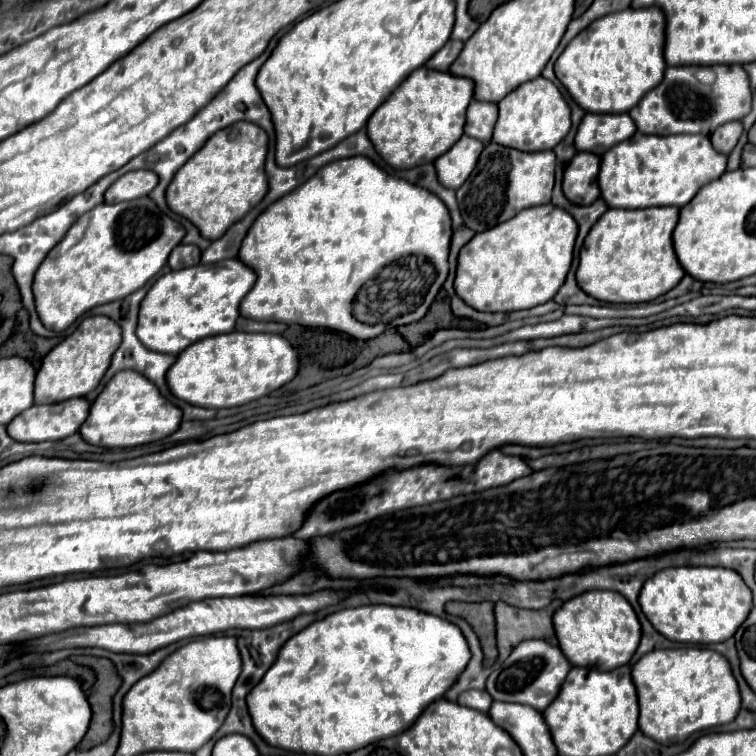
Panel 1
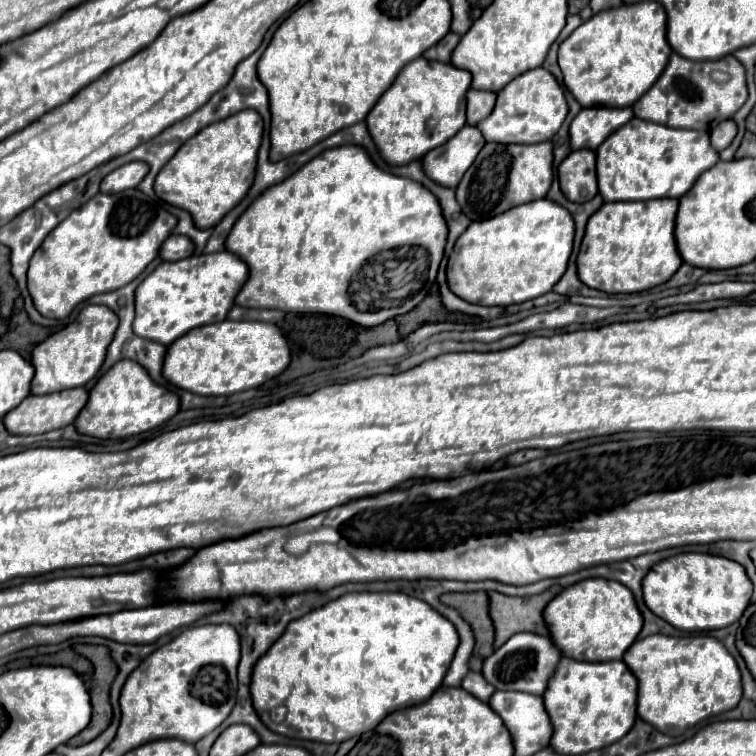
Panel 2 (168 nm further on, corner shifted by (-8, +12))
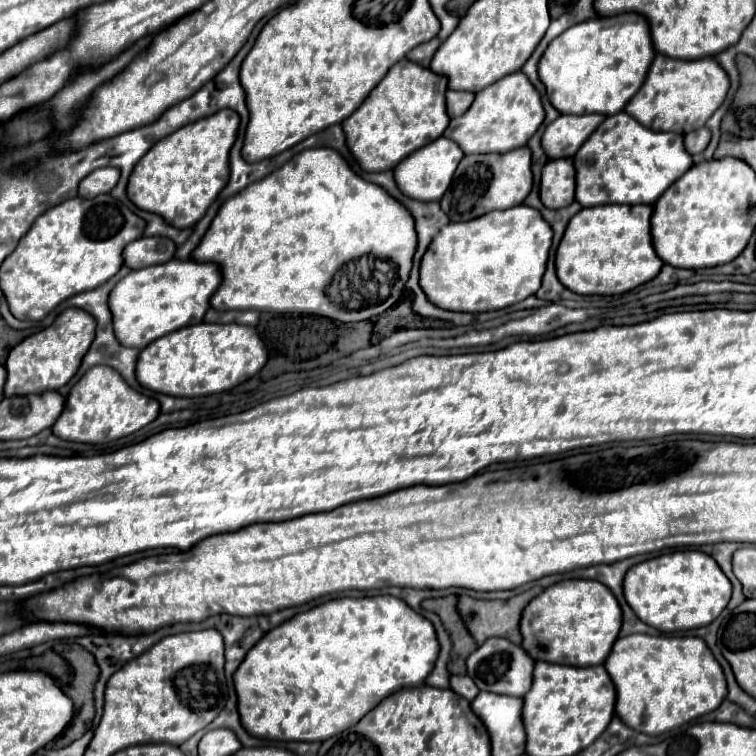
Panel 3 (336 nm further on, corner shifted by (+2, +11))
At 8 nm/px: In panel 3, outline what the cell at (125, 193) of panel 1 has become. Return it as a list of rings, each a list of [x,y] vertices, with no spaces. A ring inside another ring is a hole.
[[[114,167],[96,169],[94,173],[82,179],[82,185],[78,187],[78,195],[84,199],[92,199],[96,195],[110,193],[116,187],[118,179],[120,179],[120,169],[114,169]]]

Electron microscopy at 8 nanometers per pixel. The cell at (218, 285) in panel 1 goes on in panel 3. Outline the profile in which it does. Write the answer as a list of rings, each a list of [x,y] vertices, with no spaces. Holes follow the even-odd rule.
[[[172,259],[162,265],[150,265],[128,273],[110,293],[110,311],[114,315],[114,333],[126,347],[148,347],[154,339],[176,329],[202,323],[210,309],[210,297],[222,283],[222,269],[212,261]]]

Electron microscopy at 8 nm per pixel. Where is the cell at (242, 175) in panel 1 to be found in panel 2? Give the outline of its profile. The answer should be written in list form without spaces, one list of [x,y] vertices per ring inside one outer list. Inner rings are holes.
[[[244,110],[228,120],[202,128],[192,140],[186,140],[176,156],[168,160],[156,176],[154,192],[170,206],[190,212],[200,230],[214,228],[248,192],[256,174],[256,154],[262,142],[262,118],[258,112]]]

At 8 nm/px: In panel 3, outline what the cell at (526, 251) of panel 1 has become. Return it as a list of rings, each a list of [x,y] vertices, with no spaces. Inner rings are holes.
[[[528,205],[486,213],[474,221],[450,223],[422,257],[420,285],[424,293],[450,311],[482,313],[510,307],[540,289],[554,231],[542,213]]]

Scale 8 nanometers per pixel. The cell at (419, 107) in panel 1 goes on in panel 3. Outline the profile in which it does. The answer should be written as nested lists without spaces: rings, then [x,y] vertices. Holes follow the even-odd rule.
[[[408,59],[398,61],[386,73],[370,97],[342,123],[346,143],[364,171],[394,169],[416,149],[436,141],[446,131],[450,117],[446,113],[448,77],[438,75]]]

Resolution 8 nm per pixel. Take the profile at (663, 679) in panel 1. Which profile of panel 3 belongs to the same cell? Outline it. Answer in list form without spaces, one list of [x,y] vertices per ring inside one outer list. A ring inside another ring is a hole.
[[[628,635],[620,637],[612,653],[608,655],[604,667],[608,669],[614,685],[616,685],[616,715],[630,725],[632,729],[646,733],[646,735],[660,735],[672,729],[678,729],[696,717],[702,717],[714,709],[720,707],[720,703],[726,699],[728,689],[726,689],[726,677],[700,637],[654,637],[654,635]]]

